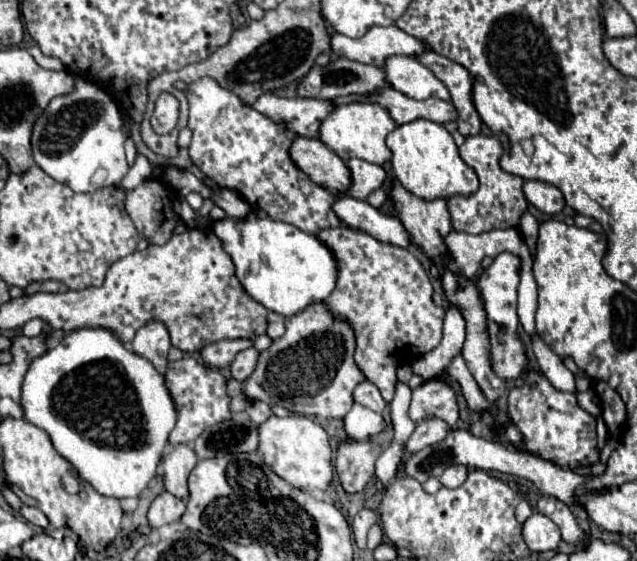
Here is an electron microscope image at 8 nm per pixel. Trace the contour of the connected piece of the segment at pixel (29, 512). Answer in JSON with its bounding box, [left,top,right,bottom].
[21,505,49,529]

